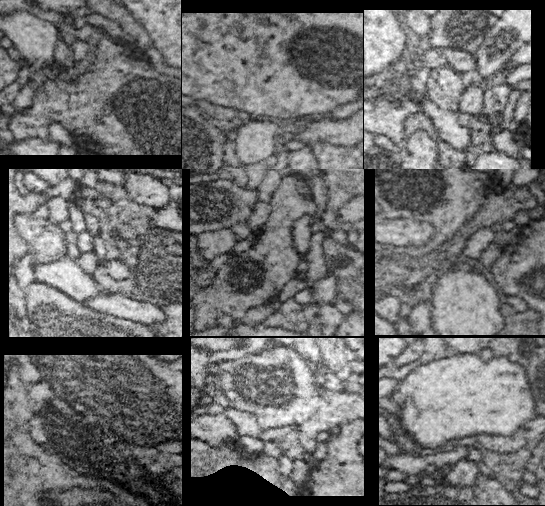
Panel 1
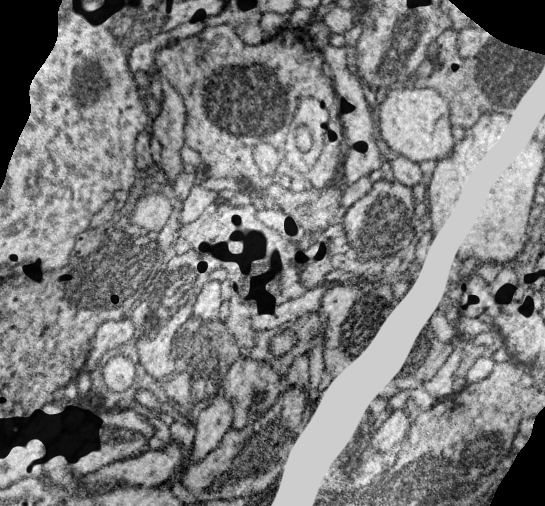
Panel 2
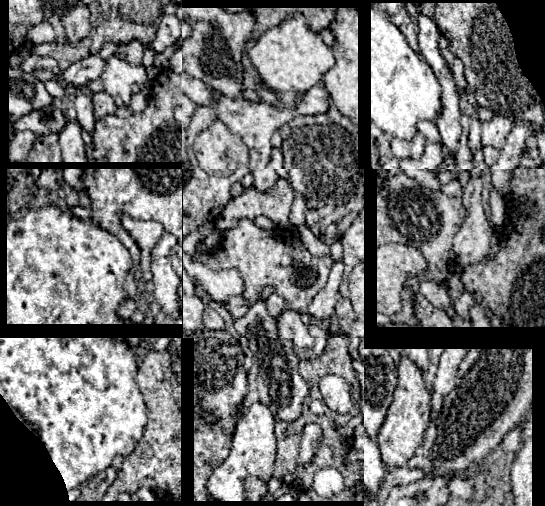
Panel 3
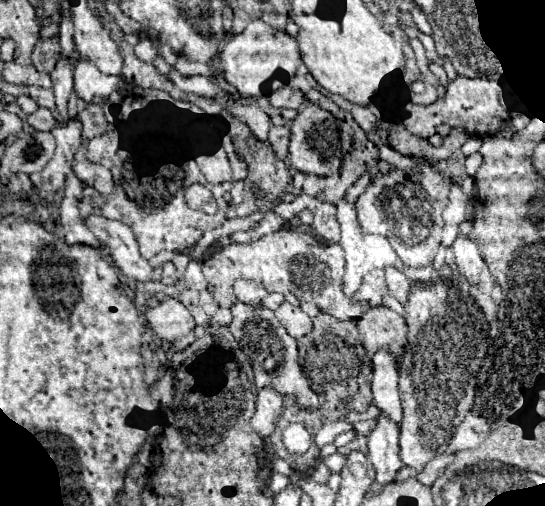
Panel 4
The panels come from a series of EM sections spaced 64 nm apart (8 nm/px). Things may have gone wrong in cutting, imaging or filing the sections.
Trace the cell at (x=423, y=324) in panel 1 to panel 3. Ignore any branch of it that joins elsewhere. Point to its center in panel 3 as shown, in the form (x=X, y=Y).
(x=317, y=98)

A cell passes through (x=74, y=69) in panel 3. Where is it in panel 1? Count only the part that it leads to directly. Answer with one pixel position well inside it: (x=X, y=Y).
(x=472, y=99)

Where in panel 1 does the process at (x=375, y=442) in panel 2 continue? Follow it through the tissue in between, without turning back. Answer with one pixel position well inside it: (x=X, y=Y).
(x=213, y=428)

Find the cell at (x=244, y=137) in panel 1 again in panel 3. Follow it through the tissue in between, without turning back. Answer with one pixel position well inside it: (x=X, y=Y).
(x=189, y=310)

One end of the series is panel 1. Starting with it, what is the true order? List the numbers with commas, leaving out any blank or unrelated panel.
1, 4, 2, 3

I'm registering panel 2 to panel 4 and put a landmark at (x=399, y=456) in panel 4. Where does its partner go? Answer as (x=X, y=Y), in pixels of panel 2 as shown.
(x=177, y=471)

